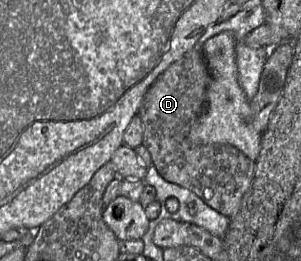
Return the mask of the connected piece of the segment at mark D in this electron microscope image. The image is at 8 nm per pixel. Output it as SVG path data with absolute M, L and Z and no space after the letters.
M200 47L188 51L164 71L147 91L138 113L143 124L142 145L149 151L152 164L163 179L189 189L211 208L231 219L238 213L243 196L253 181L255 162L232 145L196 145L189 140L192 125L205 109L210 81L210 72Z

